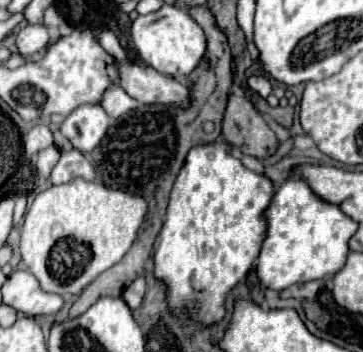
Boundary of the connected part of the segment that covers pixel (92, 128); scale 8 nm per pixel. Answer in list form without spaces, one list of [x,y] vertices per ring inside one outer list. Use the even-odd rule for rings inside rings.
[[[87,104],[77,108],[61,124],[61,134],[81,152],[91,152],[105,138],[109,128],[109,116],[97,104]]]

